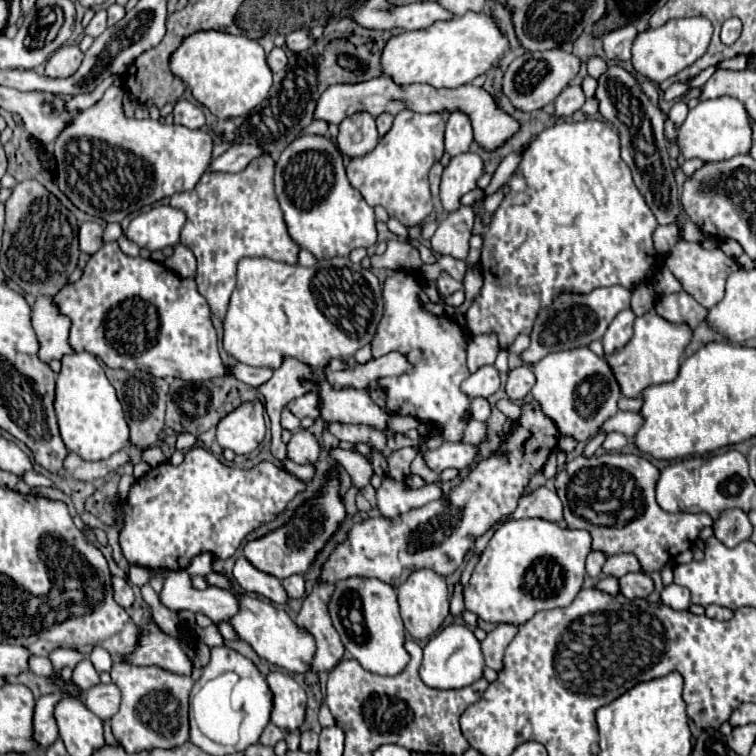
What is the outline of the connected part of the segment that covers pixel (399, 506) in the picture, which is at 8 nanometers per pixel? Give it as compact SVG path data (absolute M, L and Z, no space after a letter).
M384 477L382 487L378 489L378 509L384 517L394 519L440 497L442 497L440 485L424 485L422 489L408 491L404 489L404 483L396 483Z

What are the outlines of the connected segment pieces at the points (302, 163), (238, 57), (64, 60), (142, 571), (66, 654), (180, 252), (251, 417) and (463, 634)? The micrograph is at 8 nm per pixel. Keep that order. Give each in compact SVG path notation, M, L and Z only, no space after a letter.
M304 135L294 139L276 163L274 183L292 239L318 259L344 257L358 247L366 249L376 243L374 209L348 183L342 153L328 137Z
M196 31L170 55L170 71L192 89L198 103L220 119L244 115L266 99L272 87L272 73L266 67L266 53L258 41L222 31Z
M64 45L46 61L44 75L52 79L66 79L78 71L82 57L84 55L76 45Z
M130 565L128 575L131 583L139 587L147 584L151 578L149 569L140 567L138 565Z
M60 647L58 651L52 651L50 653L50 661L54 665L54 671L58 669L64 669L64 667L76 667L80 661L84 659L84 655L80 651L74 651L74 649L64 649Z
M178 243L178 245L174 247L172 257L168 257L164 265L166 265L170 271L174 271L178 277L194 277L194 273L196 273L194 253L192 253L186 245L182 245L182 243Z
M248 401L230 411L216 425L216 439L222 449L232 449L238 455L252 453L264 439L264 405L260 401Z
M448 625L438 635L434 635L424 647L424 661L420 665L420 677L428 687L434 689L462 689L472 685L482 677L484 659L480 651L480 641L464 625Z

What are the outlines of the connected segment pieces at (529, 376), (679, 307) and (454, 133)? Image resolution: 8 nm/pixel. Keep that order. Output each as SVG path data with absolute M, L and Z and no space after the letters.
M520 365L520 367L516 367L508 373L506 393L512 401L518 401L518 399L524 399L530 393L532 385L534 385L532 369L528 365Z
M672 293L660 295L656 299L656 313L670 323L686 323L688 327L698 327L704 319L708 309L703 307L688 293Z
M460 111L450 113L450 119L446 123L446 151L450 157L456 157L460 153L470 151L472 145L472 127L470 119L462 115Z

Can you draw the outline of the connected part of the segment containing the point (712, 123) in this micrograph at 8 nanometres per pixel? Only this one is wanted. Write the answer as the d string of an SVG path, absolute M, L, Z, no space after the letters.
M722 97L712 101L700 101L690 109L682 127L674 127L666 121L666 137L678 139L680 149L686 159L698 157L702 161L724 161L740 153L750 153L752 149L752 123L746 107L734 97Z

